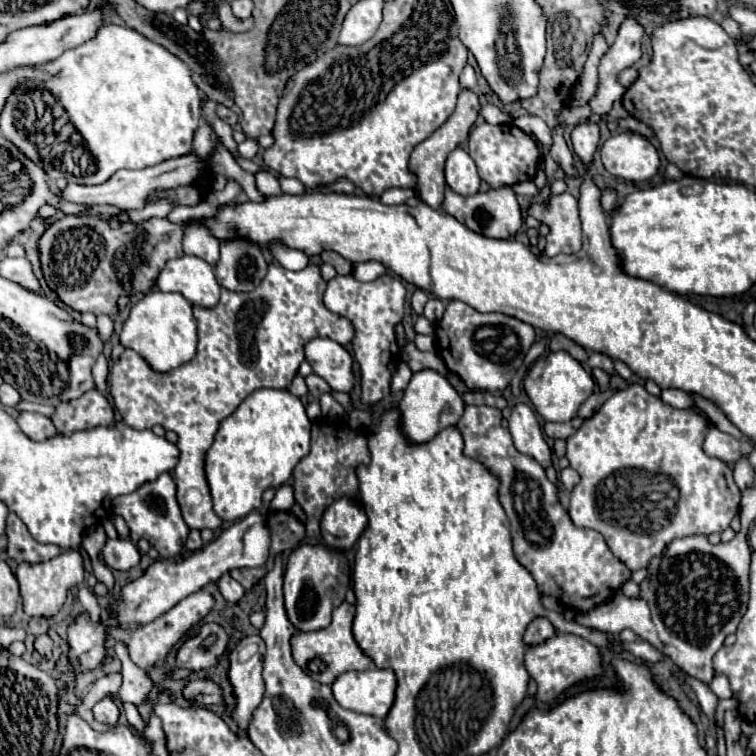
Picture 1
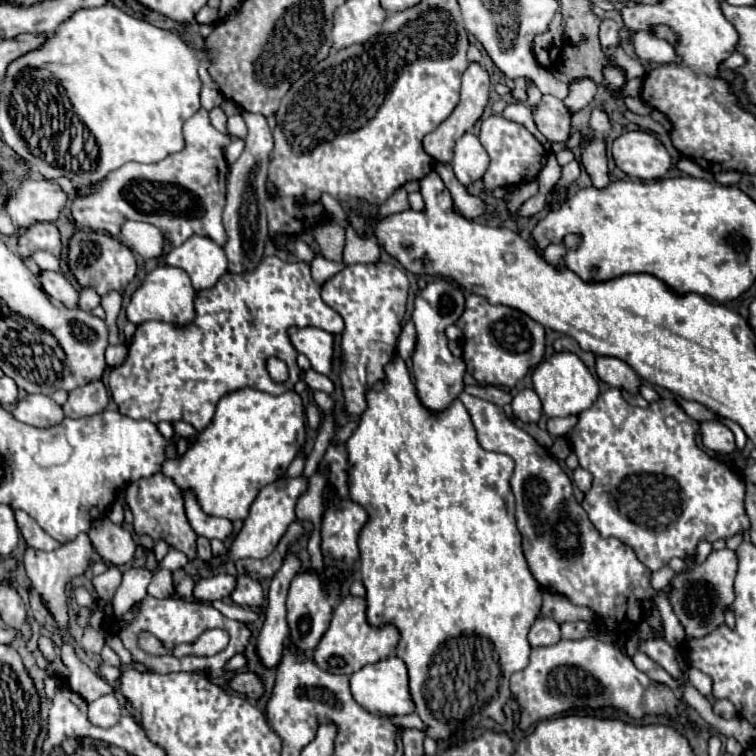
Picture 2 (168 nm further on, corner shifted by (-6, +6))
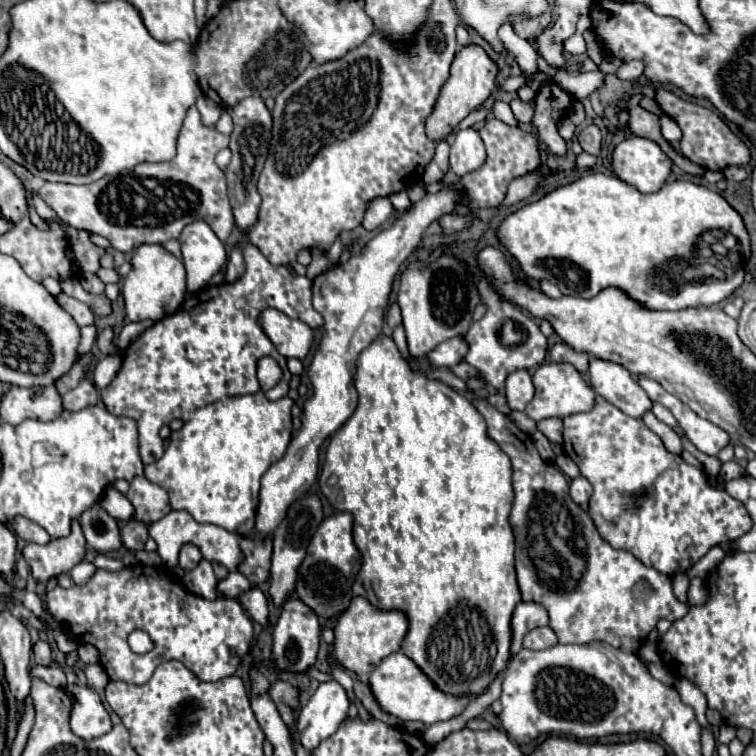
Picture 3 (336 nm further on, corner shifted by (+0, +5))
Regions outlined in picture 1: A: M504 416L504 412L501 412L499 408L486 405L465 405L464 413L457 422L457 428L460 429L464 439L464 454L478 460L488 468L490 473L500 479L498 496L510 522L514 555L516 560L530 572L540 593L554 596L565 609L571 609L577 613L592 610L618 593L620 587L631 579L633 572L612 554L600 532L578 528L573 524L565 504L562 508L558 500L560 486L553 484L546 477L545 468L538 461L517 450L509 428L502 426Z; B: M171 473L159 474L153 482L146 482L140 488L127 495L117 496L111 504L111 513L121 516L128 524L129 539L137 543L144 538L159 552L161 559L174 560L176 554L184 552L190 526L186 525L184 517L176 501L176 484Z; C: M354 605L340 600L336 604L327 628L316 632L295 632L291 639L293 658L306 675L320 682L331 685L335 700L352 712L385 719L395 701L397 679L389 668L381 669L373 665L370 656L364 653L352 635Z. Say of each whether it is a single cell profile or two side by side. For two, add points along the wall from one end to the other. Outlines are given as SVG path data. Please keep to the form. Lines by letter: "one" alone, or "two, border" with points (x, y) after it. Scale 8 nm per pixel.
A: one
B: one
C: two, border (373, 666), (366, 669), (344, 671), (330, 684)

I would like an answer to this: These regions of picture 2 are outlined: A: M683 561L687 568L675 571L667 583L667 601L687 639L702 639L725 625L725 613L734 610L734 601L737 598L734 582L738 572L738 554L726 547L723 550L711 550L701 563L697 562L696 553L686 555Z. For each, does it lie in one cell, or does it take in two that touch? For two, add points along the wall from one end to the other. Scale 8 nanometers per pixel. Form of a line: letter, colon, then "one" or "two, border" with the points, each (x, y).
A: one

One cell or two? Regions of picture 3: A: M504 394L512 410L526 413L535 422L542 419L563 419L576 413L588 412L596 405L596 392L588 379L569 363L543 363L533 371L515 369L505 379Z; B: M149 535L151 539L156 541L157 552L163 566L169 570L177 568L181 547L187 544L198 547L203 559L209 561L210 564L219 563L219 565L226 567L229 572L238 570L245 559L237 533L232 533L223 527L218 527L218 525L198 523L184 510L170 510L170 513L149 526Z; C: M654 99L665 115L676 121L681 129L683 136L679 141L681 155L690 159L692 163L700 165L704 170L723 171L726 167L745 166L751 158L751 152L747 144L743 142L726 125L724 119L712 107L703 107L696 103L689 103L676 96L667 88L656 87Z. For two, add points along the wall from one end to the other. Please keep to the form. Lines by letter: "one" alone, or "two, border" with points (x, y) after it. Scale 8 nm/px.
A: two, border (532, 371), (531, 381), (534, 393), (533, 397), (523, 408), (523, 411)
B: one
C: one

